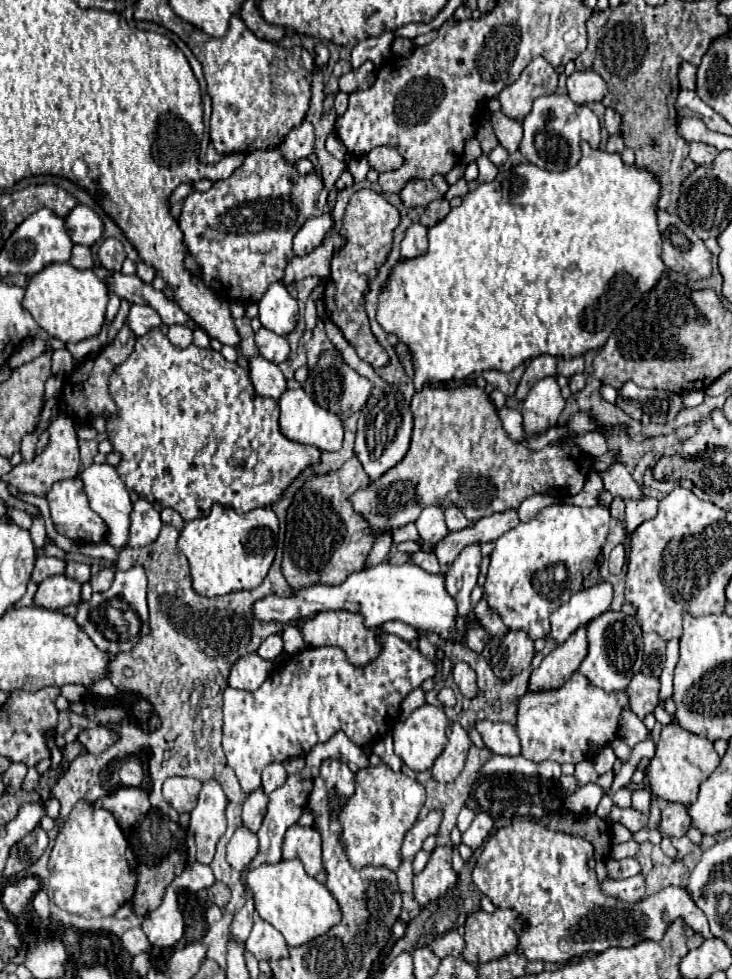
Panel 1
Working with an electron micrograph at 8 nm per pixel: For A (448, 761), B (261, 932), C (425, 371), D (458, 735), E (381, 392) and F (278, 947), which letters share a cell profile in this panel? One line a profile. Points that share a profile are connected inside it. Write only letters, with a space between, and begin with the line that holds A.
A D
B F
C
E

